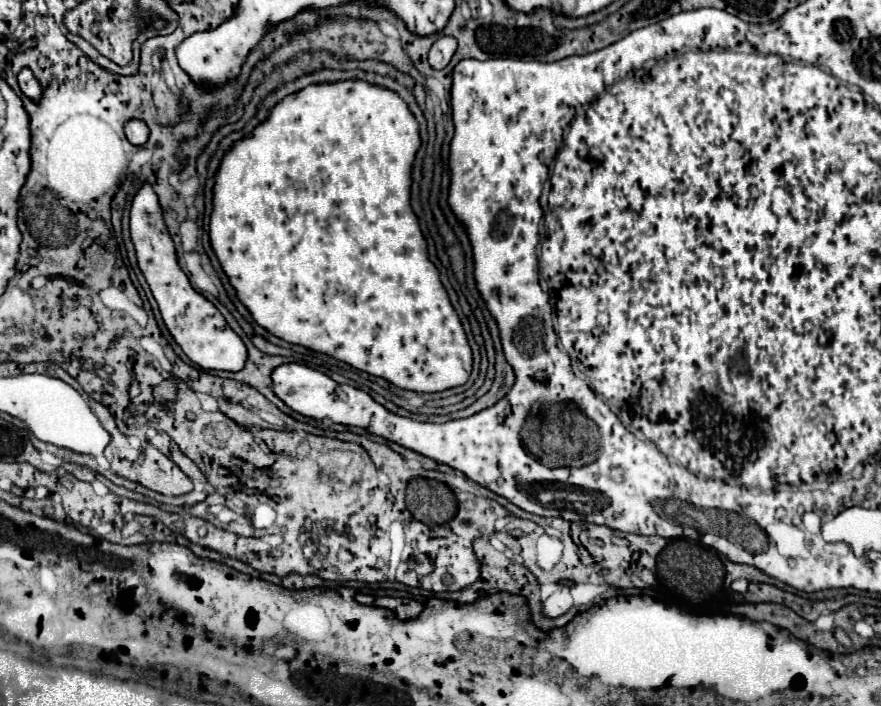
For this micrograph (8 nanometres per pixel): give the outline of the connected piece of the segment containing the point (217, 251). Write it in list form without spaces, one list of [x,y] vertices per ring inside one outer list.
[[[348,79],[334,83],[314,83],[296,93],[290,93],[270,109],[268,119],[260,123],[250,133],[250,137],[234,141],[230,151],[224,153],[212,187],[214,209],[210,215],[210,245],[224,273],[228,275],[230,285],[236,289],[238,299],[246,305],[252,319],[270,335],[318,353],[326,353],[338,361],[350,363],[360,371],[384,377],[396,387],[418,393],[436,393],[464,385],[472,373],[474,357],[462,321],[440,281],[440,273],[428,257],[428,243],[410,205],[412,165],[420,143],[422,139],[418,121],[412,115],[408,103],[396,91],[382,85],[374,85],[364,79]]]

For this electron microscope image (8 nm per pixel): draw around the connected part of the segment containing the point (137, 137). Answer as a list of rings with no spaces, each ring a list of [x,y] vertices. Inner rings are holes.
[[[132,119],[132,121],[126,121],[124,125],[124,131],[126,131],[126,137],[132,145],[144,145],[148,141],[148,125],[140,119]]]

